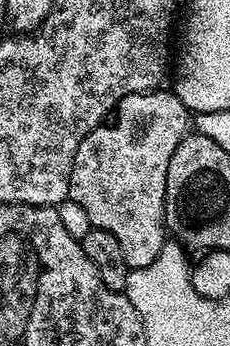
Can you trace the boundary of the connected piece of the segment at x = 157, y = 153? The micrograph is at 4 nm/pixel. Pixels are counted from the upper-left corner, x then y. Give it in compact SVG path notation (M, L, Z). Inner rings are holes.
M163 92L134 93L125 95L125 99L117 102L107 120L102 121L89 135L85 135L81 147L77 147L69 179L70 200L77 202L85 215L89 215L94 228L109 231L109 235L121 243L125 263L131 270L149 267L149 263L161 255L161 247L169 240L165 223L165 187L169 159L173 151L177 151L177 143L181 143L189 131L189 111L174 92Z

